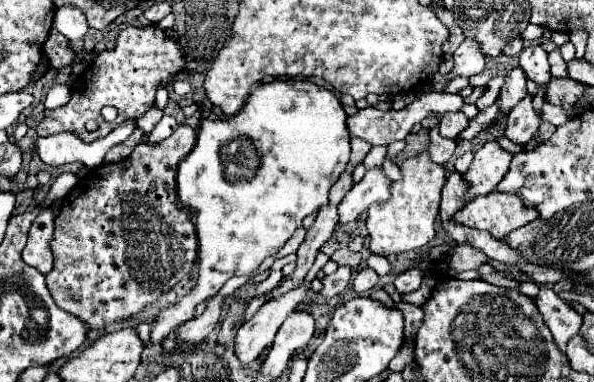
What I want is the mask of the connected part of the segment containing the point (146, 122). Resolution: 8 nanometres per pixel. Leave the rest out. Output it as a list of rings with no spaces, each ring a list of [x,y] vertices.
[[[150,108],[142,118],[138,118],[138,124],[144,130],[144,134],[150,134],[150,130],[160,122],[160,118],[162,118],[162,110]]]

